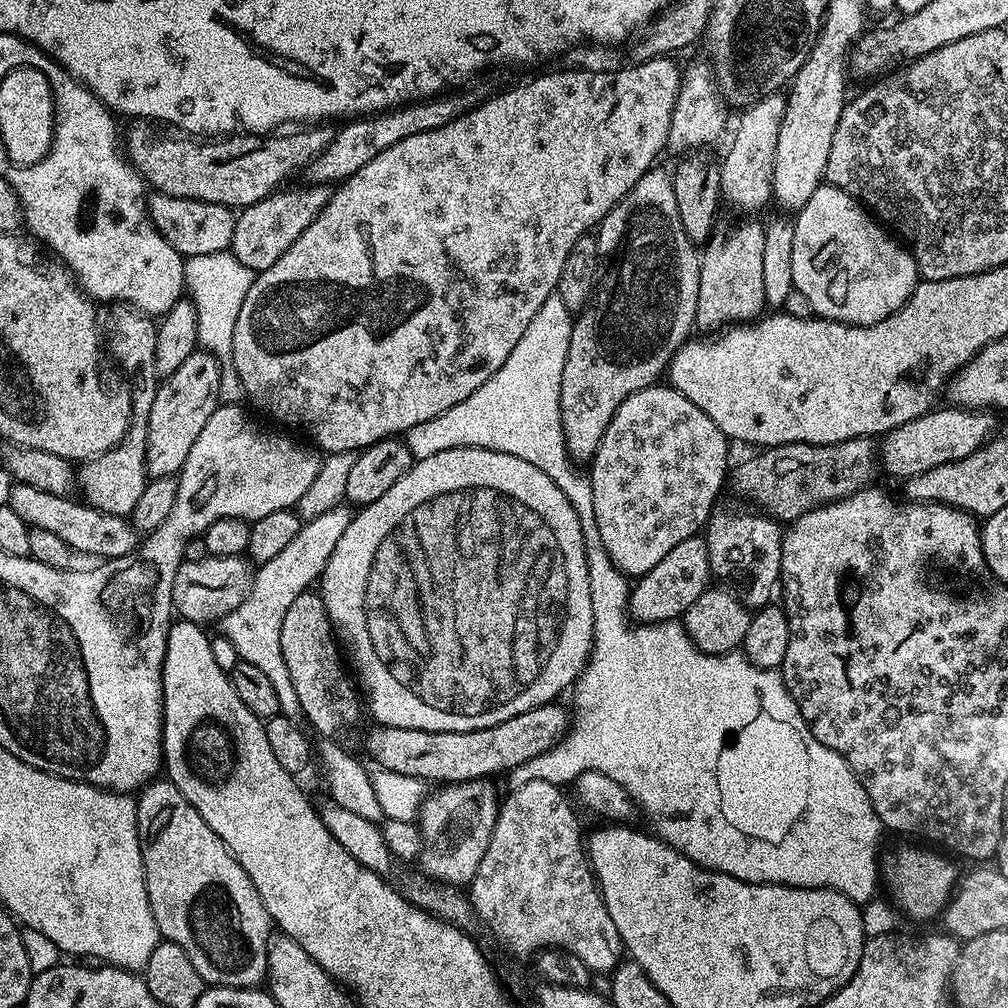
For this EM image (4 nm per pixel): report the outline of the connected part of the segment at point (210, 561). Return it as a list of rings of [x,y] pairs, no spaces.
[[[207,556],[204,561],[184,561],[181,564],[178,574],[174,578],[174,590],[172,591],[172,607],[175,615],[181,620],[189,620],[201,626],[208,626],[208,623],[219,622],[226,614],[230,614],[242,602],[252,590],[254,579],[254,568],[244,556]]]

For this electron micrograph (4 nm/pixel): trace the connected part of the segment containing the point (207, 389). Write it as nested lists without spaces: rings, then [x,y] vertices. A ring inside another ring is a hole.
[[[197,350],[157,387],[146,434],[144,465],[148,468],[149,477],[175,477],[179,473],[190,454],[190,446],[194,446],[198,434],[202,434],[202,426],[206,426],[210,414],[214,414],[221,403],[221,371],[221,361],[211,352]]]

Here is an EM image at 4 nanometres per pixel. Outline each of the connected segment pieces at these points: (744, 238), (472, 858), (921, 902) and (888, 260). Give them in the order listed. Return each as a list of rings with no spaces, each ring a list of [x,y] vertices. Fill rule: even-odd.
[[[740,224],[732,228],[724,237],[713,235],[700,257],[700,281],[698,282],[698,306],[696,324],[699,327],[716,330],[733,322],[751,322],[765,311],[766,290],[764,289],[763,263],[765,243],[770,239],[760,224]]]
[[[491,779],[471,780],[461,784],[446,784],[435,789],[433,794],[425,795],[418,813],[418,827],[422,833],[422,855],[418,865],[425,872],[429,881],[440,886],[471,885],[474,874],[482,862],[482,854],[486,854],[486,846],[490,846],[490,834],[494,830],[496,815],[500,812],[501,797],[496,797],[496,788]]]
[[[896,848],[888,857],[883,857],[882,860],[882,884],[888,887],[888,892],[892,895],[890,897],[891,903],[895,905],[897,909],[901,908],[906,915],[912,920],[924,920],[932,911],[939,909],[941,905],[947,901],[948,897],[952,894],[952,889],[956,887],[958,883],[958,871],[947,860],[947,855],[936,852],[923,852],[920,848]]]
[[[821,183],[819,188],[810,194],[806,206],[795,213],[796,225],[792,228],[790,243],[794,246],[794,282],[793,289],[797,293],[804,295],[804,300],[813,308],[817,317],[825,320],[837,320],[840,324],[873,324],[882,322],[882,318],[890,318],[902,305],[910,298],[910,294],[915,290],[918,283],[918,273],[916,271],[916,260],[912,257],[911,251],[895,235],[886,231],[885,225],[869,209],[865,208],[859,200],[855,200],[850,194],[846,194],[841,188],[835,188],[833,184]]]

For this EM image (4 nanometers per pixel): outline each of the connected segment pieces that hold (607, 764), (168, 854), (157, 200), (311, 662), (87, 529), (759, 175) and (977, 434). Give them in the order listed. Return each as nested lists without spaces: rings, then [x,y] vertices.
[[[553,295],[550,298],[546,298],[546,302],[542,302],[542,307],[538,309],[538,314],[534,314],[534,318],[530,318],[530,326],[526,326],[525,332],[522,334],[522,338],[518,338],[518,346],[514,346],[514,350],[510,350],[510,358],[506,358],[506,362],[502,362],[500,369],[493,374],[489,380],[482,386],[478,386],[478,390],[474,390],[474,394],[470,394],[470,398],[462,398],[462,402],[458,402],[458,406],[450,406],[450,410],[446,410],[442,414],[438,414],[434,418],[430,418],[426,422],[418,422],[418,426],[410,426],[410,430],[403,433],[402,439],[406,447],[410,450],[413,461],[425,460],[426,458],[434,458],[434,454],[442,454],[442,450],[454,450],[455,448],[485,448],[486,450],[494,450],[495,452],[501,452],[502,454],[514,454],[514,458],[522,458],[522,462],[530,462],[530,466],[538,466],[538,470],[542,470],[542,474],[546,474],[550,478],[550,482],[554,482],[554,486],[558,486],[558,490],[562,490],[562,494],[566,494],[566,498],[570,498],[570,506],[574,506],[574,510],[578,514],[580,519],[580,525],[582,526],[582,538],[584,539],[584,553],[586,554],[586,562],[588,563],[588,581],[590,582],[590,602],[592,603],[592,609],[594,610],[594,634],[592,635],[592,652],[588,655],[588,664],[580,672],[580,676],[576,680],[574,687],[571,689],[570,697],[572,696],[571,707],[574,711],[570,716],[570,727],[567,732],[564,733],[564,737],[560,739],[551,748],[546,750],[542,754],[538,754],[538,758],[535,763],[542,766],[543,764],[557,764],[560,768],[574,768],[573,770],[592,769],[594,771],[601,771],[602,774],[606,774],[609,778],[614,778],[615,782],[618,782],[619,786],[622,786],[626,790],[626,794],[633,801],[636,808],[641,813],[645,812],[648,815],[648,820],[653,824],[655,831],[658,833],[661,840],[665,844],[669,844],[674,850],[678,850],[684,856],[689,856],[699,868],[708,868],[711,872],[721,872],[727,876],[733,876],[739,880],[745,880],[751,884],[785,884],[791,888],[829,888],[835,892],[841,892],[846,898],[850,898],[858,906],[863,906],[873,899],[877,895],[876,884],[878,888],[878,856],[876,860],[876,851],[880,848],[880,832],[882,833],[882,825],[878,814],[874,810],[874,806],[870,802],[870,798],[866,794],[866,790],[862,790],[862,782],[858,782],[858,778],[854,774],[854,770],[850,770],[850,766],[846,762],[846,758],[842,758],[842,754],[838,754],[834,750],[830,750],[826,746],[822,746],[822,742],[818,742],[818,738],[814,738],[814,734],[808,729],[808,723],[802,718],[800,713],[800,707],[794,702],[794,698],[790,694],[790,690],[786,686],[783,675],[777,669],[774,668],[759,668],[754,666],[750,661],[744,657],[743,651],[737,650],[734,652],[727,652],[726,654],[706,654],[702,650],[698,650],[694,646],[692,637],[686,634],[683,623],[676,620],[663,620],[660,624],[642,624],[637,623],[633,626],[630,623],[630,613],[628,611],[628,597],[630,595],[630,580],[625,576],[623,572],[617,570],[614,566],[614,562],[606,554],[606,546],[602,546],[602,534],[598,534],[598,522],[594,518],[594,490],[592,489],[592,481],[587,475],[584,476],[579,472],[577,465],[574,463],[571,456],[568,454],[568,447],[564,441],[564,431],[562,430],[562,418],[560,417],[560,387],[562,386],[562,366],[566,362],[566,350],[570,350],[570,334],[572,333],[572,325],[574,323],[574,314],[570,310],[566,310],[566,305],[562,302],[562,298],[557,295]]]
[[[157,778],[151,784],[146,784],[140,789],[136,800],[136,829],[140,835],[140,853],[144,863],[146,894],[161,937],[182,946],[182,950],[186,950],[190,962],[194,962],[194,970],[198,970],[205,985],[217,988],[255,988],[263,985],[268,974],[268,946],[274,936],[274,925],[266,906],[262,906],[262,898],[258,894],[254,882],[250,882],[250,874],[246,874],[246,870],[242,870],[242,866],[232,857],[230,850],[222,842],[222,838],[218,838],[218,834],[214,834],[214,830],[210,830],[210,826],[206,826],[206,822],[202,822],[198,810],[194,810],[194,806],[190,806],[190,802],[186,802],[186,798],[180,793],[178,786],[174,786],[167,778]]]
[[[156,192],[149,197],[148,205],[152,224],[181,256],[187,258],[198,254],[223,252],[231,247],[236,216],[231,209],[220,203],[174,198]]]
[[[319,591],[298,594],[290,610],[286,610],[286,618],[282,618],[282,658],[286,658],[286,670],[290,670],[303,719],[308,719],[321,737],[335,737],[336,732],[359,722],[362,700],[342,659],[342,649]]]
[[[19,482],[11,486],[13,488],[6,500],[7,507],[12,508],[14,514],[18,514],[18,518],[25,520],[29,529],[48,530],[56,534],[66,546],[72,548],[73,553],[80,556],[94,554],[105,561],[129,556],[131,552],[136,551],[138,532],[125,517],[110,515],[109,512],[99,512],[79,499],[72,500],[71,495],[50,494],[46,490],[38,490],[34,486]]]
[[[780,94],[764,96],[748,105],[739,113],[740,121],[736,124],[736,133],[732,136],[732,145],[724,156],[724,161],[719,161],[720,170],[720,195],[723,203],[737,204],[744,212],[760,212],[772,200],[772,175],[774,174],[774,153],[778,150],[778,130],[782,130],[784,117],[785,97]]]
[[[955,406],[937,407],[924,416],[914,418],[902,426],[884,433],[878,444],[882,468],[892,476],[907,478],[926,470],[934,470],[946,462],[954,462],[974,454],[982,445],[993,439],[998,423],[991,411]]]

